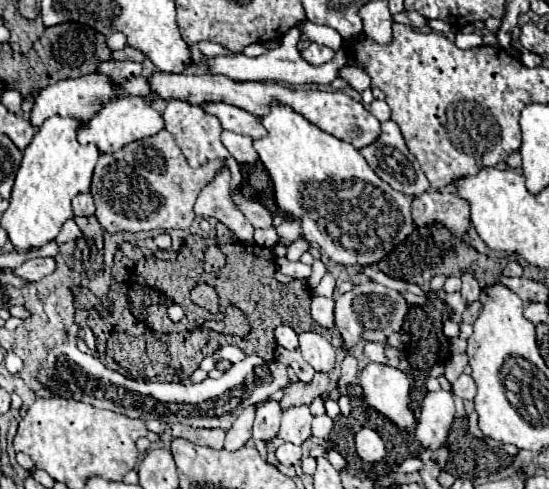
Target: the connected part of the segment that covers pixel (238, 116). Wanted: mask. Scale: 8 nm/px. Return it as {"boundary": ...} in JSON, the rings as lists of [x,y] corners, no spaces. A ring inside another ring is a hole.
{"boundary":[[[204,102],[200,106],[202,106],[204,112],[216,116],[224,130],[246,134],[250,138],[266,136],[266,130],[262,128],[262,124],[258,124],[256,116],[252,116],[250,112],[246,112],[238,106],[232,106],[232,104],[226,104],[226,102]]]}

